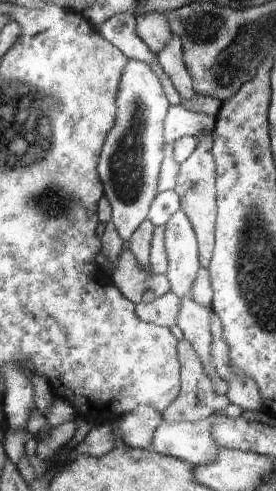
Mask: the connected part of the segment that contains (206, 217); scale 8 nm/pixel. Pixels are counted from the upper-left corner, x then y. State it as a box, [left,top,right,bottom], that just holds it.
[174,136,216,269]

